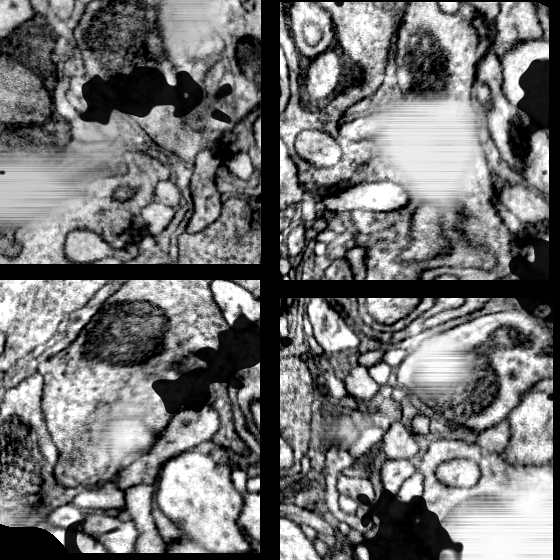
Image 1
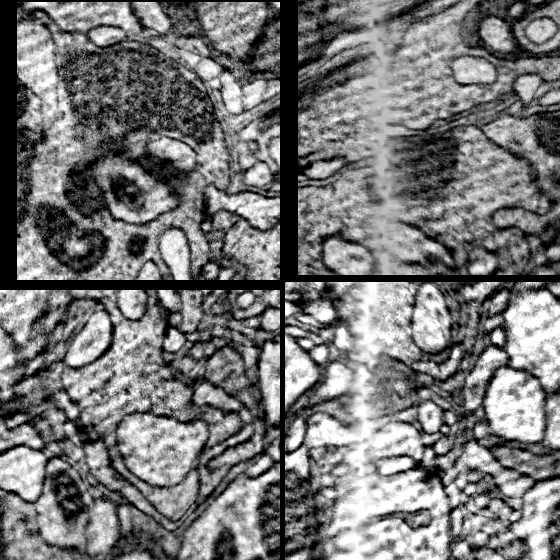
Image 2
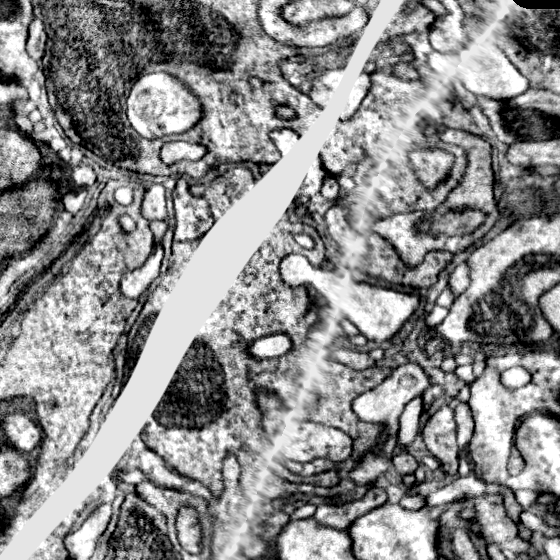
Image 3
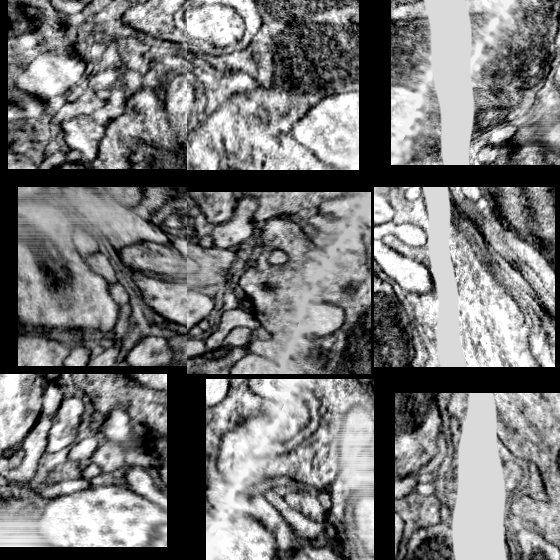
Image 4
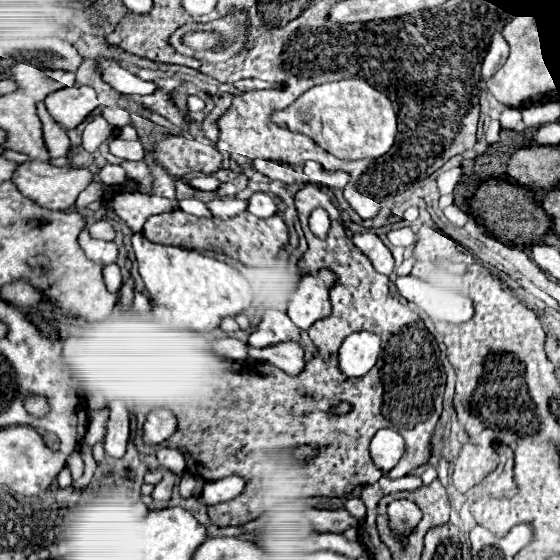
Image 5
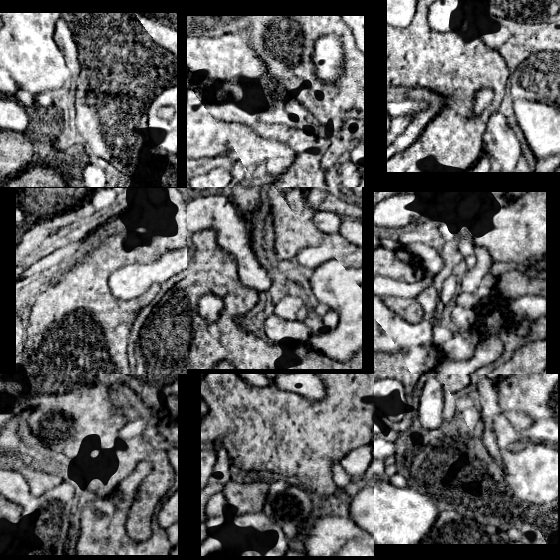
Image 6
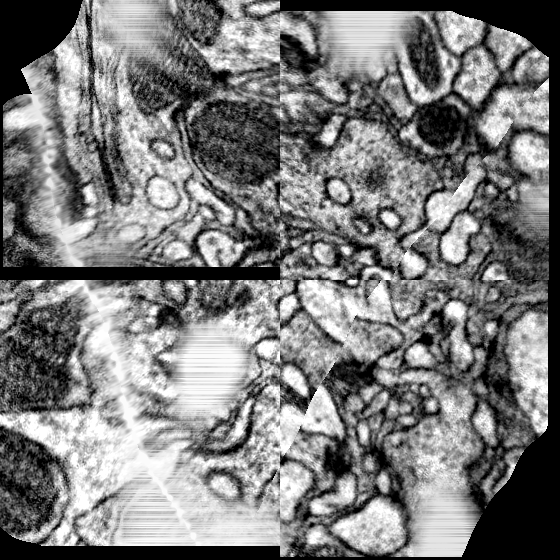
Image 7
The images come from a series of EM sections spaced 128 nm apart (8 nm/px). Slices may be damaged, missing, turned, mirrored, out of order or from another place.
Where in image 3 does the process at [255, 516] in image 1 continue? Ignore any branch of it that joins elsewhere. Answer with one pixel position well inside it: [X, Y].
[393, 540]

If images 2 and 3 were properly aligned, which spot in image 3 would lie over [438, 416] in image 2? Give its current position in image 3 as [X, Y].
[406, 463]

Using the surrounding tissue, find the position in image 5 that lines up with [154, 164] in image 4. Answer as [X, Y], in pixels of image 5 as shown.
[186, 156]

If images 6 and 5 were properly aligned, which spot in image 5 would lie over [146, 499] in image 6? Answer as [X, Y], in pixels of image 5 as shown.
[399, 536]

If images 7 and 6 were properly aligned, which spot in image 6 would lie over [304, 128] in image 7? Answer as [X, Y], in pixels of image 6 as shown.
[207, 416]

